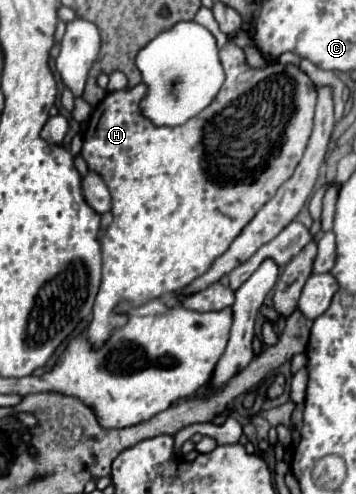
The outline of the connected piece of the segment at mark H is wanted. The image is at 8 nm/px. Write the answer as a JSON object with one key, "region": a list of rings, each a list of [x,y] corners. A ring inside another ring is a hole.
{"region":[[[230,33],[228,37],[230,37],[230,41],[220,49],[220,63],[226,71],[226,81],[224,81],[222,89],[218,91],[218,95],[214,97],[214,101],[202,113],[192,117],[188,123],[178,125],[178,127],[156,127],[156,125],[152,125],[152,121],[148,121],[140,113],[140,101],[144,99],[144,93],[148,91],[148,89],[144,89],[144,83],[138,83],[136,87],[130,87],[130,89],[108,93],[98,103],[98,107],[94,109],[94,113],[88,121],[88,129],[84,133],[82,157],[88,163],[88,169],[96,171],[106,181],[110,195],[112,195],[112,215],[114,215],[110,227],[106,229],[106,235],[102,235],[102,239],[100,239],[100,243],[102,243],[102,285],[100,285],[100,291],[98,291],[98,297],[96,297],[96,303],[94,303],[94,317],[92,317],[92,323],[88,327],[88,339],[94,347],[104,345],[104,341],[110,337],[112,329],[122,327],[126,323],[124,315],[114,315],[114,307],[116,307],[118,301],[128,301],[130,305],[142,305],[142,303],[156,299],[164,293],[180,291],[180,289],[184,289],[184,285],[188,285],[188,281],[202,277],[212,267],[212,261],[216,261],[216,257],[220,257],[222,253],[228,251],[228,245],[232,245],[232,241],[242,233],[242,229],[248,225],[248,221],[252,221],[252,217],[260,211],[260,207],[264,203],[268,203],[276,195],[278,187],[292,177],[296,165],[302,159],[302,153],[308,145],[308,137],[312,133],[314,107],[316,107],[316,85],[296,65],[282,65],[282,63],[272,61],[262,69],[252,69],[246,63],[244,51],[232,43],[232,37],[236,37],[236,33]]]}

